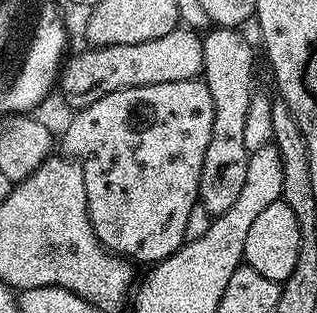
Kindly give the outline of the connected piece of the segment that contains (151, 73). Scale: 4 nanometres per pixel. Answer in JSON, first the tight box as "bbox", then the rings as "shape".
{"bbox":[57,26,203,110],"shape":[[[184,26],[177,27],[169,34],[165,34],[165,38],[153,38],[153,42],[137,42],[136,44],[130,44],[129,46],[105,46],[104,48],[87,46],[84,47],[84,49],[84,52],[77,53],[72,60],[70,57],[70,59],[62,65],[62,73],[57,83],[60,89],[63,87],[63,96],[67,99],[67,104],[71,107],[71,110],[78,110],[85,106],[89,106],[93,102],[97,102],[97,98],[105,98],[105,94],[113,94],[113,90],[125,90],[126,88],[132,88],[133,86],[157,86],[161,82],[181,82],[182,80],[193,80],[196,79],[203,70],[203,42],[200,33],[198,31],[192,31],[190,28]]]}

